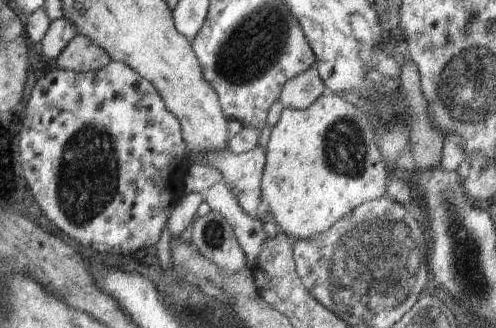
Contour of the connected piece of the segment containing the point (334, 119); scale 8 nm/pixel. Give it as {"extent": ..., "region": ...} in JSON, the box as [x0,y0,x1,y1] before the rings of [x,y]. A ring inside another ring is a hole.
{"extent":[262,91,390,241],"region":[[[328,91],[303,111],[285,107],[279,122],[272,129],[271,139],[265,150],[266,164],[262,175],[264,209],[276,223],[278,231],[292,241],[312,238],[327,232],[333,224],[361,205],[369,205],[387,194],[390,171],[374,139],[374,130],[362,106],[341,93]]]}

